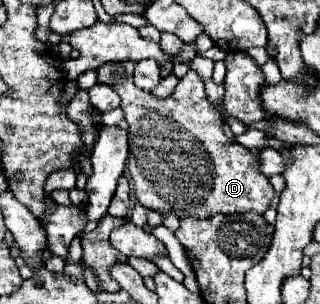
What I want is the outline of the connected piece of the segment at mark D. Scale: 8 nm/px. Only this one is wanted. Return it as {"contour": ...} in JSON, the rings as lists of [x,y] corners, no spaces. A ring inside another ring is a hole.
{"contour":[[[135,61],[101,65],[97,83],[109,85],[121,97],[121,109],[129,123],[129,177],[135,197],[147,209],[175,213],[179,219],[205,219],[215,213],[265,213],[273,199],[269,179],[259,171],[257,155],[223,133],[223,119],[205,95],[201,77],[189,69],[173,97],[159,99],[141,91],[132,81]]]}

